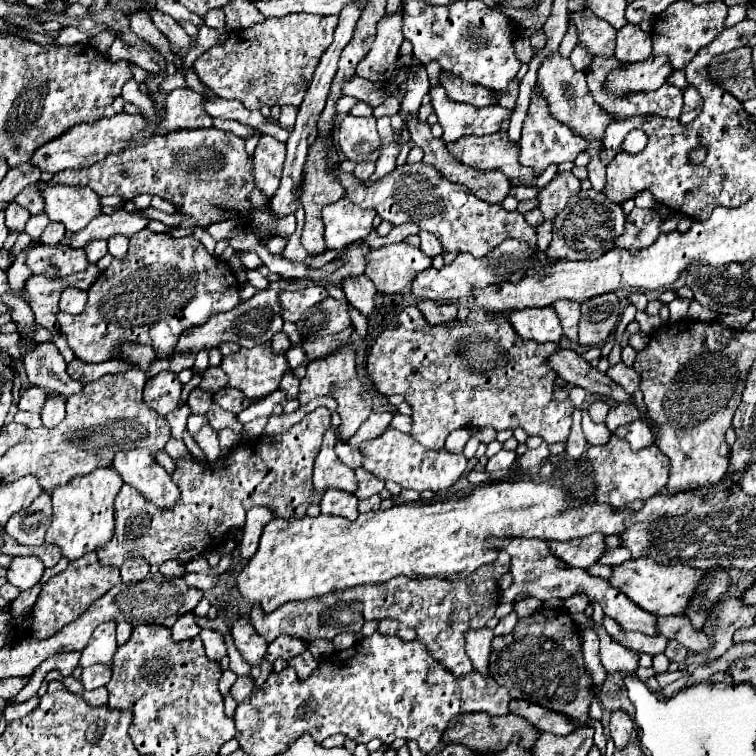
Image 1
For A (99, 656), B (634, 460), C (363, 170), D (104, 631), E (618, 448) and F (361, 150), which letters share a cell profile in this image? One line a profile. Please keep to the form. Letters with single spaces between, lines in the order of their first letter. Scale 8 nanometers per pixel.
A D
B E
C
F

